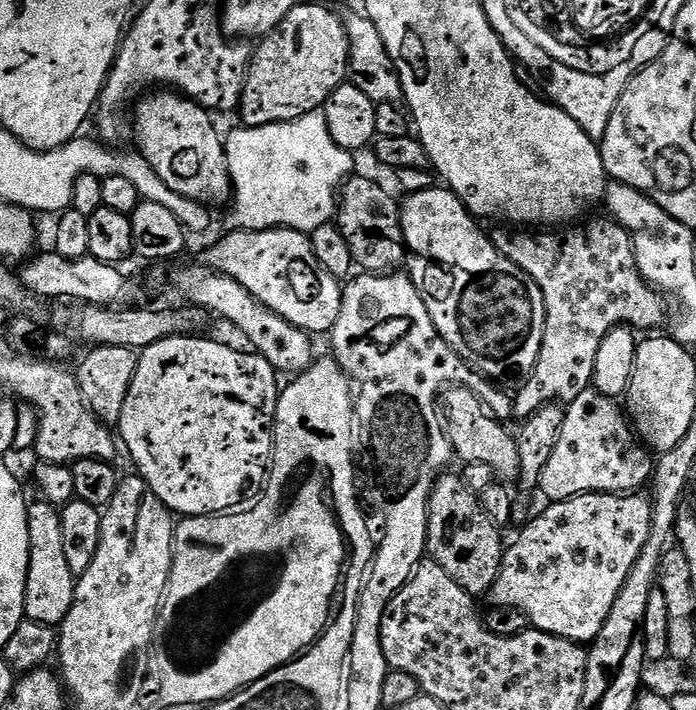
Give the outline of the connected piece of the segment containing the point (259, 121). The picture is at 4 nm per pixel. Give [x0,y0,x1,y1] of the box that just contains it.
[238,3,350,128]

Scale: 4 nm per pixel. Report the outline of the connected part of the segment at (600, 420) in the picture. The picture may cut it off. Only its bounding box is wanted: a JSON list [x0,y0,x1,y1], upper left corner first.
[539,390,653,501]

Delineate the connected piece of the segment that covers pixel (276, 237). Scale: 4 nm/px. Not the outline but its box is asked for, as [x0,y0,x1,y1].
[203,228,342,334]

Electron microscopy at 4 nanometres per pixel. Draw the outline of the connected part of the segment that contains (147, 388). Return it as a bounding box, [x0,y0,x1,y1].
[118,335,281,518]

